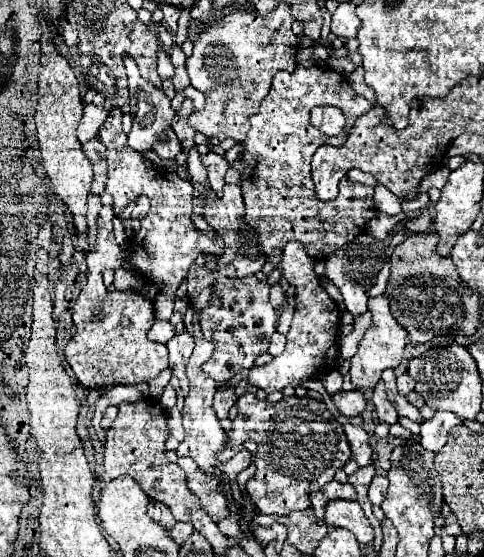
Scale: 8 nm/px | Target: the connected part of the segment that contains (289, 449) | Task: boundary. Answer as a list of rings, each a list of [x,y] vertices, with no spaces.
[[[243,394],[235,402],[237,418],[231,422],[227,434],[227,446],[237,448],[247,440],[257,444],[255,468],[257,472],[247,482],[247,494],[255,502],[261,514],[285,516],[293,510],[305,510],[311,506],[309,494],[331,482],[335,472],[351,458],[349,442],[343,426],[333,418],[327,406],[309,396],[291,396],[279,402],[257,400],[255,394]]]

